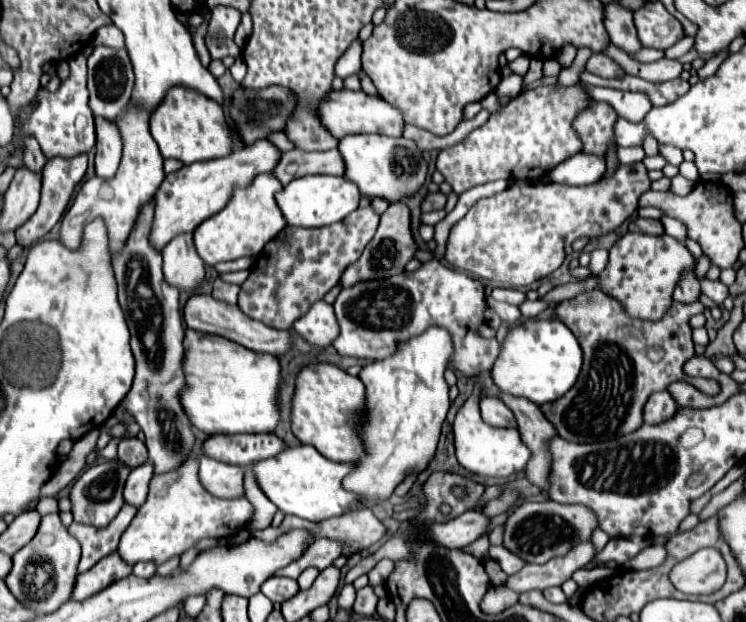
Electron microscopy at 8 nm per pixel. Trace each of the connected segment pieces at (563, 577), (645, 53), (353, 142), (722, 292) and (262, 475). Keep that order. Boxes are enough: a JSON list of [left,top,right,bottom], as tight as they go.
[[504,542,594,594],[632,48,664,62],[338,134,428,202],[700,276,728,304],[252,446,354,522]]

